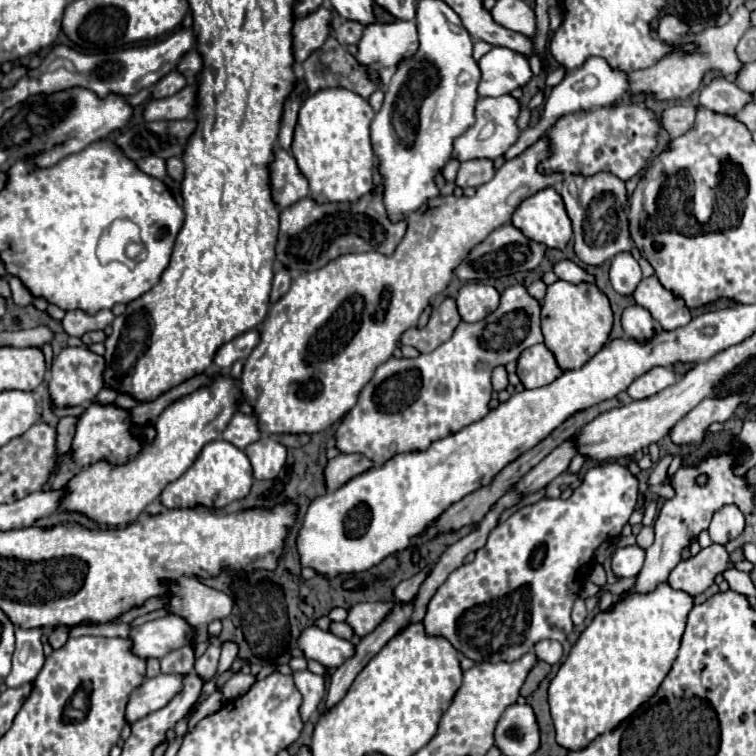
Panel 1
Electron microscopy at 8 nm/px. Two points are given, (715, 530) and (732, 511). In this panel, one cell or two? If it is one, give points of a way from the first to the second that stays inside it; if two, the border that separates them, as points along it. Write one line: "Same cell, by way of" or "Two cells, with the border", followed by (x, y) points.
Same cell, by way of (728, 524)

